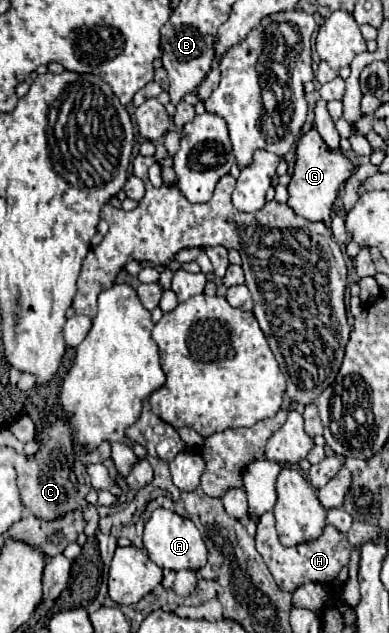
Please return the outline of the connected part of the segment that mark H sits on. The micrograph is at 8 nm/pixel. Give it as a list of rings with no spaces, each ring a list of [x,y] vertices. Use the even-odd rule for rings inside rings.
[[[268,511],[258,519],[258,529],[256,529],[256,549],[262,555],[266,567],[270,569],[276,585],[284,591],[294,591],[304,583],[320,583],[320,585],[330,585],[340,569],[348,565],[350,561],[350,543],[344,533],[338,529],[332,529],[332,525],[324,527],[324,533],[308,543],[296,545],[296,547],[284,547],[278,541],[276,529],[274,529],[274,513]]]

